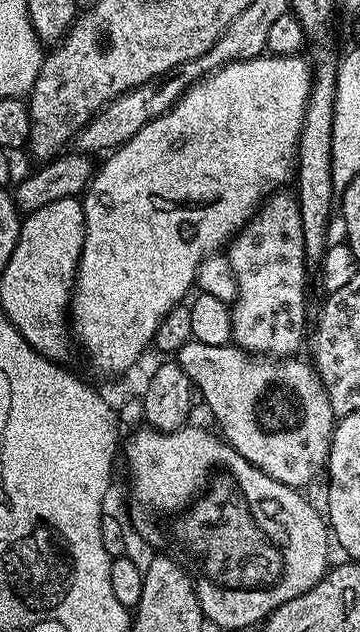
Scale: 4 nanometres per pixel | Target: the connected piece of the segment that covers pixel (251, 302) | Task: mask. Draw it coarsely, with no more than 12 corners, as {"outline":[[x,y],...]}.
{"outline":[[274,192],[228,246],[233,341],[294,356],[306,326],[298,199]]}

